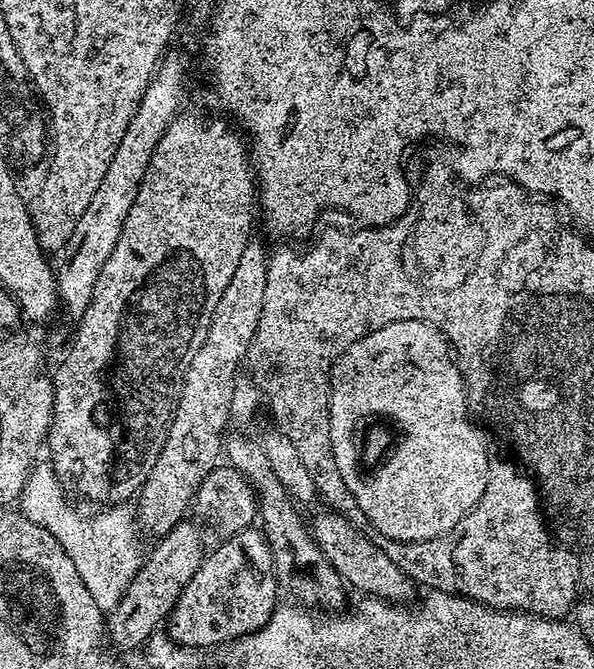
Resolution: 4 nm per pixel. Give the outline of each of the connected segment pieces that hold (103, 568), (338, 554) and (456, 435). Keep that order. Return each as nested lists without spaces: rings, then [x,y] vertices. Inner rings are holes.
[[[48,462],[42,465],[39,463],[37,468],[29,473],[28,481],[24,483],[24,488],[20,492],[19,511],[29,516],[38,526],[50,530],[54,538],[58,538],[66,554],[70,554],[70,562],[74,562],[74,570],[78,570],[86,590],[90,590],[93,598],[100,601],[101,609],[111,610],[115,607],[116,601],[122,599],[132,577],[140,570],[142,553],[140,554],[140,536],[136,533],[137,521],[132,521],[131,514],[123,512],[125,509],[120,506],[97,511],[100,512],[97,516],[83,516],[74,505],[68,504],[67,498],[64,497],[64,488],[60,484],[63,483],[61,477],[56,475],[55,467]]]
[[[336,510],[320,512],[313,520],[310,520],[312,537],[316,539],[316,545],[324,553],[325,560],[339,573],[342,580],[352,584],[362,591],[368,592],[371,597],[387,600],[389,602],[408,602],[412,596],[414,581],[404,572],[403,567],[393,560],[387,551],[384,552],[364,532],[359,532],[348,521],[347,515]]]
[[[395,320],[395,321],[394,321],[394,322],[390,322],[390,323],[389,323],[389,324],[387,324],[387,325],[386,325],[386,326],[382,326],[382,327],[381,327],[381,328],[379,328],[379,329],[378,329],[378,330],[374,330],[374,331],[373,331],[373,332],[371,332],[371,333],[370,333],[370,334],[366,334],[366,335],[365,335],[365,336],[363,336],[363,337],[362,337],[362,338],[358,338],[358,342],[354,342],[354,343],[353,343],[353,344],[352,344],[352,345],[351,345],[351,346],[350,346],[350,347],[349,347],[349,348],[348,348],[348,349],[346,349],[346,351],[344,351],[344,352],[343,352],[343,354],[341,354],[341,355],[340,355],[340,357],[338,357],[338,358],[337,358],[337,359],[336,359],[336,363],[335,363],[335,364],[333,364],[333,366],[332,366],[332,375],[331,375],[331,377],[330,377],[330,391],[329,391],[329,393],[328,393],[328,410],[329,410],[329,412],[330,412],[330,442],[331,442],[331,443],[332,443],[332,449],[333,449],[333,450],[334,450],[334,460],[335,460],[335,462],[336,462],[336,465],[337,465],[337,466],[338,466],[338,472],[339,472],[339,473],[340,473],[340,474],[342,474],[342,480],[343,480],[343,481],[344,481],[344,482],[346,482],[346,486],[347,486],[347,487],[348,487],[348,489],[350,489],[350,490],[351,490],[351,492],[352,492],[352,497],[353,497],[353,499],[354,499],[354,502],[355,502],[355,505],[356,505],[356,506],[357,506],[357,507],[358,507],[358,510],[359,510],[359,508],[360,508],[360,510],[361,510],[361,512],[362,512],[362,513],[363,513],[363,514],[364,514],[364,515],[365,515],[365,516],[366,516],[366,517],[367,517],[367,518],[368,518],[368,520],[369,520],[369,522],[370,522],[370,523],[372,523],[372,524],[373,524],[373,526],[374,526],[374,527],[376,527],[376,528],[377,528],[377,530],[378,530],[378,531],[380,531],[380,532],[381,532],[381,534],[382,534],[382,535],[384,535],[384,536],[386,536],[386,537],[387,537],[387,538],[388,538],[388,539],[389,539],[389,540],[388,540],[388,541],[390,541],[390,542],[419,542],[419,541],[422,541],[422,540],[429,540],[429,539],[430,539],[430,538],[438,538],[438,537],[439,537],[439,536],[441,536],[441,535],[442,535],[442,534],[446,534],[446,533],[447,533],[447,532],[449,532],[449,531],[450,531],[450,529],[451,529],[451,528],[452,528],[452,527],[454,527],[454,525],[455,525],[455,524],[456,524],[456,523],[457,523],[457,522],[458,522],[458,521],[459,521],[459,520],[460,520],[460,519],[462,519],[462,517],[463,517],[463,516],[464,516],[464,515],[465,515],[465,514],[466,514],[466,513],[467,513],[467,512],[468,512],[468,511],[470,511],[470,509],[471,509],[471,508],[473,508],[473,506],[475,506],[475,505],[476,505],[476,503],[477,503],[477,502],[478,502],[478,498],[482,498],[482,494],[483,494],[483,493],[484,493],[484,491],[485,491],[485,490],[486,490],[486,482],[487,482],[487,481],[488,481],[488,454],[489,454],[489,451],[490,451],[490,448],[489,448],[489,445],[488,445],[488,444],[487,444],[487,443],[486,443],[486,436],[485,436],[485,433],[484,433],[484,432],[483,432],[483,431],[481,431],[481,429],[480,429],[480,428],[479,428],[479,427],[477,427],[477,425],[476,425],[476,424],[475,424],[475,423],[474,423],[474,420],[473,420],[473,417],[472,417],[472,416],[471,416],[471,415],[470,415],[470,413],[469,413],[469,411],[468,411],[468,391],[466,391],[466,390],[465,390],[465,388],[464,388],[464,375],[462,375],[462,373],[461,373],[461,372],[460,372],[460,367],[458,367],[458,365],[457,365],[457,364],[456,364],[456,362],[455,362],[455,359],[454,359],[454,353],[453,353],[453,350],[452,350],[452,345],[451,345],[451,344],[449,344],[449,342],[448,342],[448,339],[446,339],[446,337],[444,337],[444,335],[442,335],[442,334],[441,334],[441,333],[440,333],[440,330],[439,330],[439,328],[437,328],[437,327],[436,327],[436,325],[435,325],[435,324],[429,324],[429,323],[428,323],[428,321],[427,321],[427,320]],[[367,416],[385,416],[385,418],[386,418],[386,419],[388,419],[388,420],[393,420],[393,422],[392,422],[392,421],[388,421],[388,422],[391,422],[391,423],[392,423],[392,424],[393,424],[393,425],[394,425],[394,428],[395,428],[395,431],[396,431],[396,432],[397,432],[397,433],[399,433],[399,436],[398,436],[398,439],[397,439],[397,440],[396,440],[396,441],[395,441],[395,444],[394,444],[394,447],[393,447],[393,448],[392,448],[392,449],[391,449],[391,451],[389,451],[389,453],[388,453],[388,455],[387,455],[387,456],[385,456],[385,457],[384,457],[384,459],[383,459],[383,461],[382,461],[382,462],[381,462],[381,463],[379,463],[379,464],[377,464],[377,465],[375,465],[375,467],[373,467],[373,468],[372,468],[372,469],[371,469],[371,470],[368,470],[368,473],[366,473],[366,474],[365,474],[365,476],[364,476],[364,472],[363,472],[363,470],[364,470],[364,471],[365,471],[365,469],[364,469],[364,468],[363,468],[363,467],[362,467],[362,464],[361,464],[361,459],[360,459],[360,449],[359,449],[359,447],[358,447],[358,433],[359,433],[359,432],[360,432],[360,431],[361,431],[361,428],[360,428],[360,423],[362,423],[362,422],[363,422],[363,420],[364,420],[364,419],[366,419],[366,418],[367,418]]]

